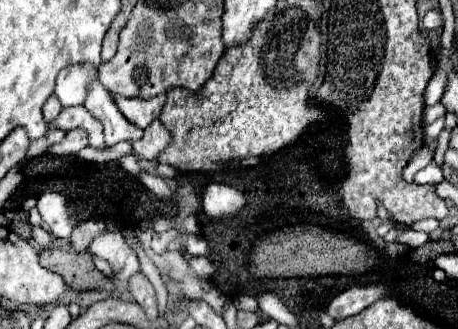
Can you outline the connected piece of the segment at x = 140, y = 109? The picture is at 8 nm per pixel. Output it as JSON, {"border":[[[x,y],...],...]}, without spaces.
{"border":[[[118,94],[112,96],[118,110],[124,114],[124,118],[128,118],[128,122],[132,122],[138,128],[146,128],[154,118],[158,118],[162,104],[166,100],[164,94],[158,94],[154,98],[122,98]]]}

